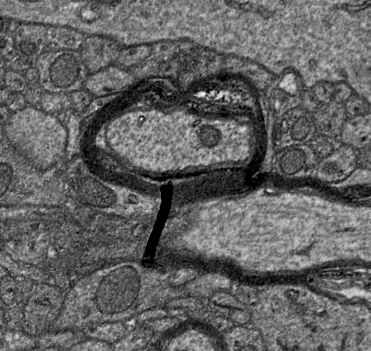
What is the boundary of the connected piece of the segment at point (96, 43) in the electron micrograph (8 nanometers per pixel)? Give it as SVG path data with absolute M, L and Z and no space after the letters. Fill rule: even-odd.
M92 35L85 36L79 52L88 73L93 74L114 64L120 50L120 45L113 39Z

